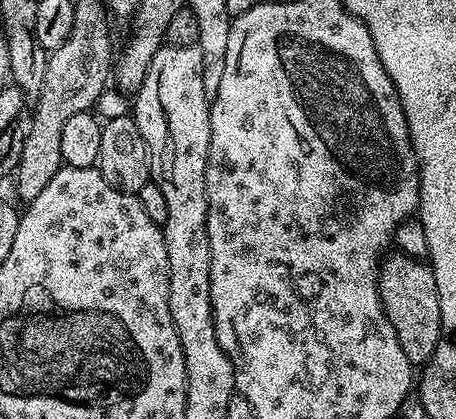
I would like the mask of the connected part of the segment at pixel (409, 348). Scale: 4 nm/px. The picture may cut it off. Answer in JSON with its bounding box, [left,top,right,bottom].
[376,253,440,365]

